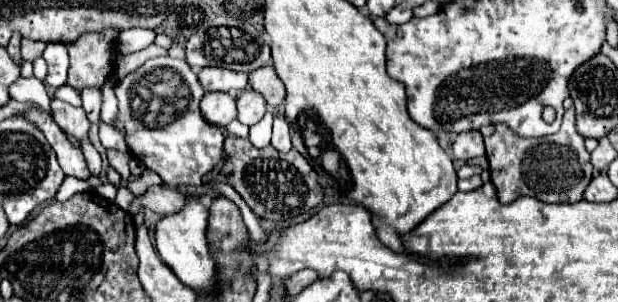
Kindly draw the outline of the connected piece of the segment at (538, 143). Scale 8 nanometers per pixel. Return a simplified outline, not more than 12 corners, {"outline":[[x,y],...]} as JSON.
{"outline":[[567,109],[555,135],[485,137],[501,203],[577,203],[593,177]]}

